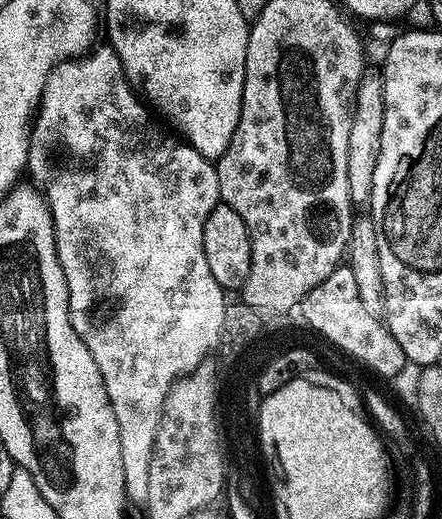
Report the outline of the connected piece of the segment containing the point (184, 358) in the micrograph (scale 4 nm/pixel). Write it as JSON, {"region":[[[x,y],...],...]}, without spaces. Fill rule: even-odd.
{"region":[[[99,44],[84,57],[58,62],[50,72],[42,92],[42,104],[38,106],[32,121],[30,150],[26,160],[28,173],[34,176],[33,184],[41,190],[50,204],[50,214],[54,220],[56,255],[60,259],[60,267],[64,271],[64,279],[70,292],[70,322],[76,335],[80,335],[80,339],[88,347],[88,351],[92,351],[96,367],[100,367],[100,375],[104,379],[112,411],[116,411],[116,427],[120,427],[120,459],[124,459],[124,483],[130,485],[148,485],[148,463],[152,457],[152,447],[170,377],[178,370],[190,368],[202,352],[217,345],[221,327],[226,324],[225,309],[228,304],[227,294],[220,287],[220,283],[212,279],[212,271],[208,271],[208,259],[204,259],[204,223],[210,212],[220,204],[217,168],[185,141],[177,136],[169,137],[165,133],[167,130],[155,120],[152,113],[150,118],[149,112],[151,113],[151,110],[143,104],[139,94],[127,81],[126,72],[116,51],[111,49],[109,44]],[[102,296],[111,297],[118,304],[118,310],[115,311],[114,317],[108,318],[103,325],[94,325],[89,309],[93,307],[94,300]]]}

